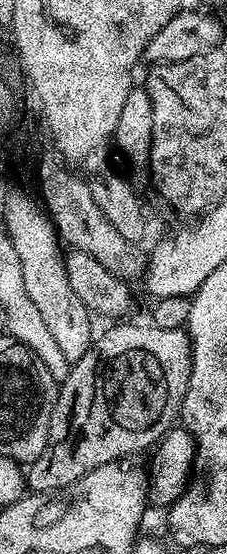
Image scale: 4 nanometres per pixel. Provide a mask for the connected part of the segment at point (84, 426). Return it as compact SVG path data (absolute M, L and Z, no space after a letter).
M123 323L120 327L111 327L103 336L96 338L90 349L75 362L71 372L65 376L58 384L55 393L55 406L51 408L51 420L49 421L49 433L45 441L45 449L26 468L27 485L35 493L54 493L60 491L62 487L68 487L85 473L97 469L106 463L118 463L126 460L126 455L135 455L138 451L143 451L146 447L152 448L158 444L159 440L171 430L179 414L179 406L183 400L183 394L187 388L187 378L191 372L191 340L188 339L186 330L161 329L154 325L143 323Z

